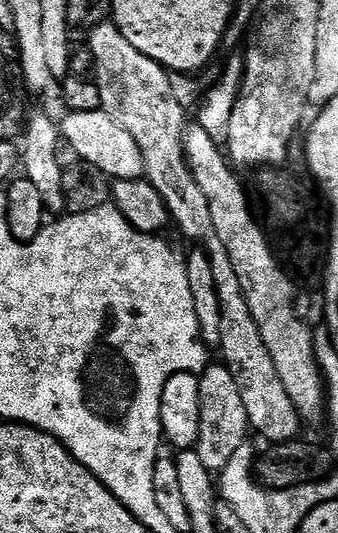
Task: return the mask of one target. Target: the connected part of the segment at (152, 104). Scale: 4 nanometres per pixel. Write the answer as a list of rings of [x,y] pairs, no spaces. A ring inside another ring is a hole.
[[[104,23],[90,30],[89,48],[95,56],[95,68],[93,80],[101,91],[102,112],[112,117],[129,135],[133,135],[133,143],[141,149],[143,156],[143,172],[146,181],[154,187],[157,195],[167,208],[168,218],[191,241],[200,241],[202,248],[208,255],[209,264],[213,269],[214,282],[217,289],[217,299],[220,300],[221,311],[221,341],[218,352],[223,352],[222,364],[237,379],[237,391],[241,391],[241,403],[245,403],[247,423],[252,430],[255,429],[267,440],[267,443],[280,445],[286,441],[296,440],[300,436],[299,425],[301,418],[299,412],[293,407],[293,399],[285,391],[281,383],[281,375],[277,375],[277,367],[273,367],[273,358],[269,355],[269,347],[265,347],[265,339],[261,339],[261,331],[257,331],[257,323],[253,323],[253,311],[249,311],[249,303],[245,303],[245,291],[241,291],[241,279],[237,279],[237,271],[233,271],[233,263],[229,259],[229,251],[225,251],[225,243],[217,235],[213,227],[213,215],[209,215],[209,199],[197,187],[197,181],[193,179],[190,167],[187,166],[187,153],[183,149],[183,138],[189,128],[189,120],[185,114],[185,107],[177,103],[177,95],[173,95],[171,86],[172,74],[163,66],[158,65],[149,55],[141,55],[125,35],[113,23]]]

